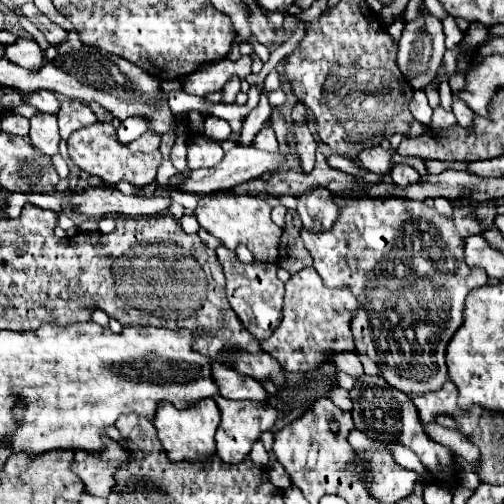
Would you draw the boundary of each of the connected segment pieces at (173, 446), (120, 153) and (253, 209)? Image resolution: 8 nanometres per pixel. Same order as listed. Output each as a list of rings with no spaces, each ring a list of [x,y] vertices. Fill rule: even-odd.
[[[214,399],[196,401],[188,409],[176,409],[172,403],[164,401],[154,417],[158,439],[162,441],[162,447],[172,461],[208,461],[208,457],[216,453],[214,433],[218,425],[220,425],[220,409]]]
[[[92,123],[84,129],[78,129],[70,135],[68,139],[68,155],[74,159],[74,163],[90,173],[90,175],[96,175],[108,183],[118,183],[118,181],[130,181],[132,185],[146,185],[146,183],[152,183],[156,179],[156,173],[158,173],[158,167],[162,163],[162,153],[160,151],[154,151],[154,153],[140,153],[140,155],[134,155],[128,145],[120,143],[118,137],[116,137],[116,129],[112,123]]]
[[[222,197],[222,199],[208,199],[204,205],[198,205],[196,219],[202,229],[206,229],[210,235],[218,237],[224,247],[236,251],[238,245],[246,245],[254,261],[258,263],[276,263],[278,257],[278,241],[282,235],[282,229],[272,221],[270,217],[272,207],[264,201],[264,197]]]

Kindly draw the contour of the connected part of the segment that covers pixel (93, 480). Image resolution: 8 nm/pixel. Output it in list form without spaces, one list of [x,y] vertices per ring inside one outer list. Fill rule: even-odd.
[[[76,451],[76,459],[72,463],[72,471],[84,481],[90,495],[106,497],[112,491],[112,485],[116,485],[114,473],[120,461],[102,461],[98,453],[92,451]]]

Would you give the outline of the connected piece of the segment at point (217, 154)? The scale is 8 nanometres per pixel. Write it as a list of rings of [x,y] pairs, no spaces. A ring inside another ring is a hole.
[[[196,137],[194,143],[186,145],[188,147],[188,167],[190,169],[200,169],[200,167],[212,167],[218,161],[222,161],[224,151],[218,141],[212,141],[208,137]]]

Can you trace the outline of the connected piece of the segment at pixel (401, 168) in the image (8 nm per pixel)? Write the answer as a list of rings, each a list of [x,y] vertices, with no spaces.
[[[396,165],[396,167],[392,169],[390,177],[392,177],[394,185],[400,185],[400,187],[414,185],[414,183],[420,179],[418,171],[416,171],[416,169],[412,169],[412,167],[408,167],[408,165]]]

